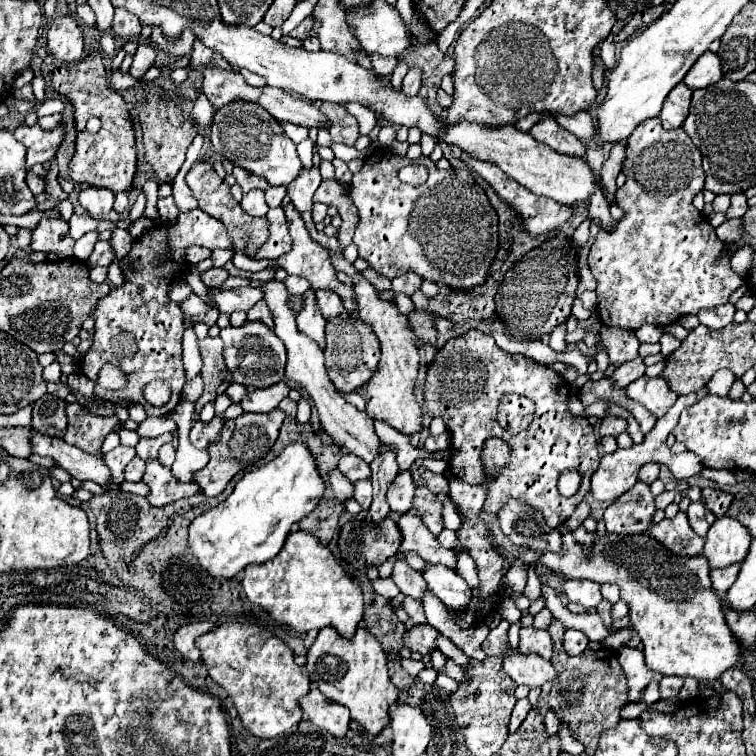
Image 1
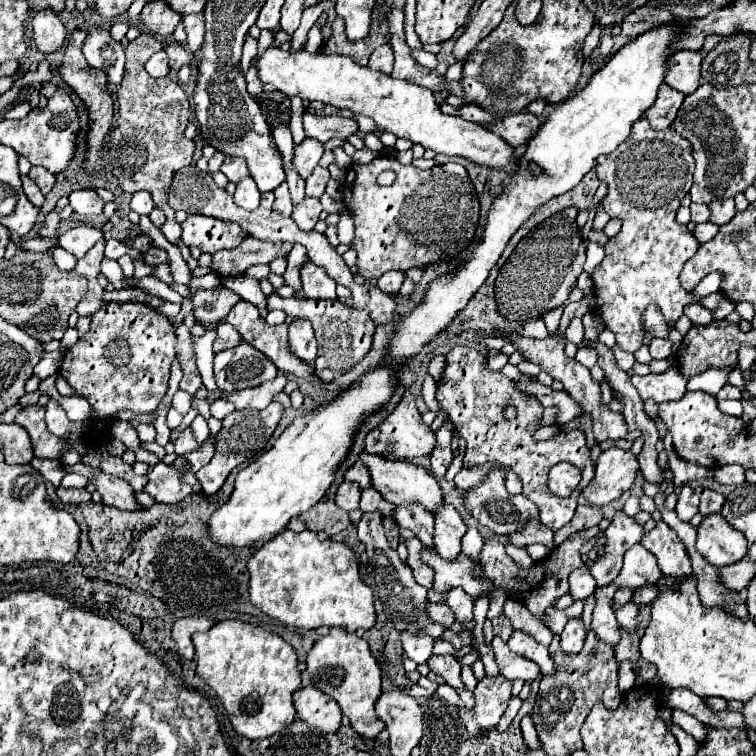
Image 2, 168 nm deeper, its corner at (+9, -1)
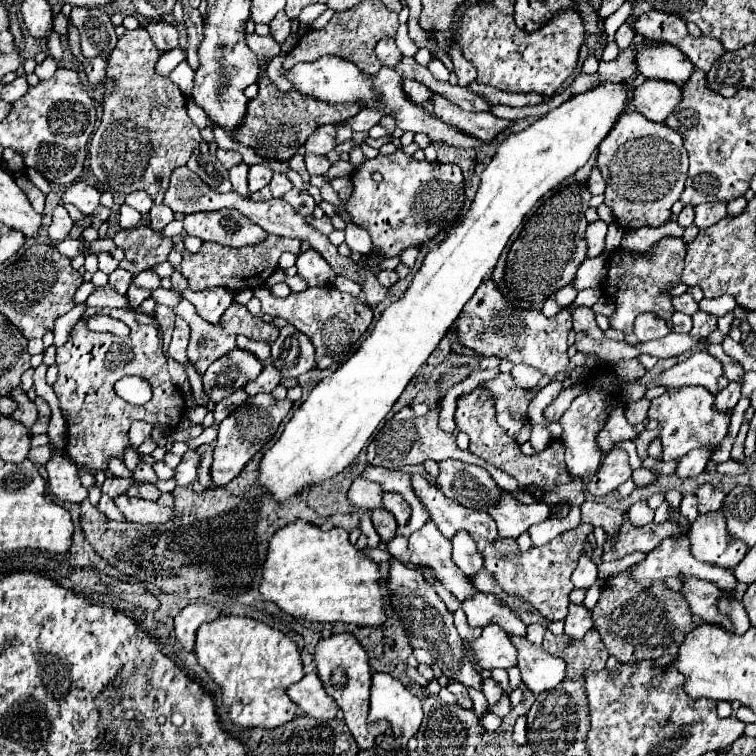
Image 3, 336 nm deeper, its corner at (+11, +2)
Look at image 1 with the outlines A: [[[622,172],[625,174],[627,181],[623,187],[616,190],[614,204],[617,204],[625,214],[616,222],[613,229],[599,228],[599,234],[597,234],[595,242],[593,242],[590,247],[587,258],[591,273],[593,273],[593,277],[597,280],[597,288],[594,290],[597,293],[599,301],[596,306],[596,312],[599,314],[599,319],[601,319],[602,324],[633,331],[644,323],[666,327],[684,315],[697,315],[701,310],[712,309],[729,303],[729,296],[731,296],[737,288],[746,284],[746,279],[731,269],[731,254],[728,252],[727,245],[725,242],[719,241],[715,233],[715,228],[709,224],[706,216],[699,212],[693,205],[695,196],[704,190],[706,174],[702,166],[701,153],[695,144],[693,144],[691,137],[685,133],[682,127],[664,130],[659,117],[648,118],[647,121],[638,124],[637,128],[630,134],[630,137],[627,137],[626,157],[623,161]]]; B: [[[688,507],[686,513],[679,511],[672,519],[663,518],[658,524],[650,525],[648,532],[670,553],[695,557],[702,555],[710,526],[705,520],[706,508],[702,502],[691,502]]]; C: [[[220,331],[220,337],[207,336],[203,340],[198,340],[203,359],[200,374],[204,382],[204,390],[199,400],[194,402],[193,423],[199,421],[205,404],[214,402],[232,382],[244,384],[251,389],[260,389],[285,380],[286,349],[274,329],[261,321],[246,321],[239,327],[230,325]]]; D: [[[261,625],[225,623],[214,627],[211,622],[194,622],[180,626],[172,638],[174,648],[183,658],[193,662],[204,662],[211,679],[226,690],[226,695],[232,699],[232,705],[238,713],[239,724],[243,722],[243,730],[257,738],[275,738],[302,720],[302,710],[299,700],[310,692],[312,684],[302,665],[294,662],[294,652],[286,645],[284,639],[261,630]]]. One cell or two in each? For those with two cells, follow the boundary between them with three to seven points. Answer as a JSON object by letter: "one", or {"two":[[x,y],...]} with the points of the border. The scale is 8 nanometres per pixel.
{"A":"one","B":{"two":[[686,513],[690,528],[704,538]]},"C":{"two":[[220,336],[223,343],[222,356],[224,364],[233,381]]},"D":{"two":[[214,628],[202,633],[195,640],[195,645],[200,652],[200,659]]}}

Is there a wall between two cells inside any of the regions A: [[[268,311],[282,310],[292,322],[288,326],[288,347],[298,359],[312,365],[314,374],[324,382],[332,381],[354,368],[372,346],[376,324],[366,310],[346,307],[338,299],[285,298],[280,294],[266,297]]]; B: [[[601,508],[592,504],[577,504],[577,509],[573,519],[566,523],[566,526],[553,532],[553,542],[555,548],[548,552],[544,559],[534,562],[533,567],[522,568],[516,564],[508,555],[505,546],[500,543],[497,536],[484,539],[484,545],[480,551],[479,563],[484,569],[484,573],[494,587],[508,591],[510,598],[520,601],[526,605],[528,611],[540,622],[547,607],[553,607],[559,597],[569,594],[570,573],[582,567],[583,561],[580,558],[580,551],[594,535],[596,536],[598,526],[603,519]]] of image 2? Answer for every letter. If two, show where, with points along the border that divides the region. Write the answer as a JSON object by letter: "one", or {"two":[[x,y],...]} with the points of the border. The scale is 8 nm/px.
{"A":{"two":[[293,320],[303,318],[311,325],[316,342],[316,354],[312,364]]},"B":{"two":[[597,527],[577,530],[555,546]]}}

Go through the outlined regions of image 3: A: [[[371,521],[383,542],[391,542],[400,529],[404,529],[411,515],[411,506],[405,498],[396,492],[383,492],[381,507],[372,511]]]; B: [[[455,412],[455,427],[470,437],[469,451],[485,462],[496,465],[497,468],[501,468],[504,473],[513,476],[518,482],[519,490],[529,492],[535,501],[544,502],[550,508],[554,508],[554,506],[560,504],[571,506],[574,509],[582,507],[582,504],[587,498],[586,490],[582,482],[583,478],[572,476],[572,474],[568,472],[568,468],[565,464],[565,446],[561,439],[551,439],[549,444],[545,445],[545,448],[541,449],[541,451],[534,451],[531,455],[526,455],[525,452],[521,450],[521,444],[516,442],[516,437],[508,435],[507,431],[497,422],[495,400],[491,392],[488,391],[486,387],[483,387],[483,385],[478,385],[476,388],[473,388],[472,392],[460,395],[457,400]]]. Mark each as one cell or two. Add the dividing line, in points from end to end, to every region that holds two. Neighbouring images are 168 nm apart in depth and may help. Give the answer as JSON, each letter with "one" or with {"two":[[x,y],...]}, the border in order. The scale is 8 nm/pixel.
{"A":{"two":[[381,507],[387,509],[392,514],[400,528]]},"B":"one"}

